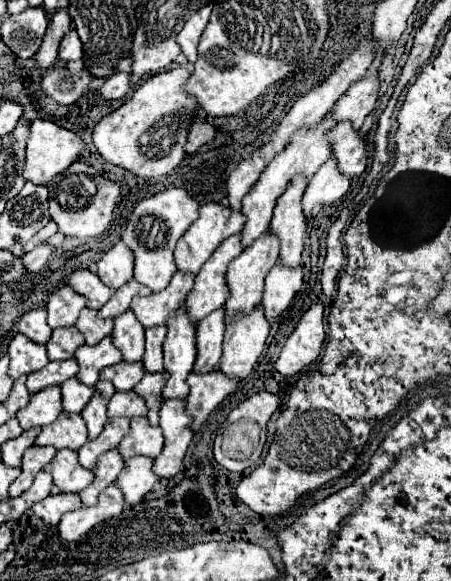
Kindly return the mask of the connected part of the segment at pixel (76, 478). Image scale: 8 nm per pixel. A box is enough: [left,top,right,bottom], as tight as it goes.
[43,449,93,493]

